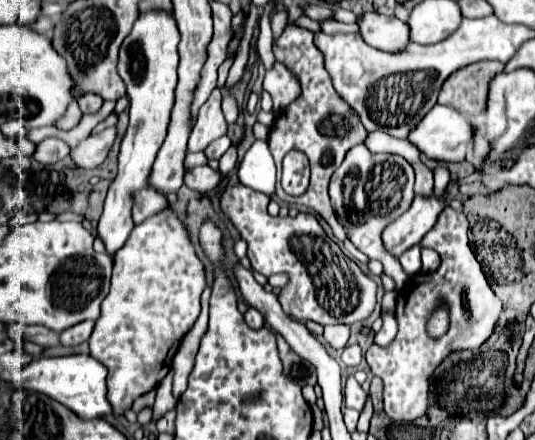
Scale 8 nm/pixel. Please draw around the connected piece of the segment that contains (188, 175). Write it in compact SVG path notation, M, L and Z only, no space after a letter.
M196 166L192 170L184 168L184 184L192 190L198 190L204 194L204 192L212 190L218 182L220 182L220 174L216 174L208 166Z

